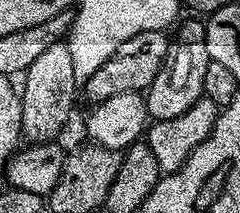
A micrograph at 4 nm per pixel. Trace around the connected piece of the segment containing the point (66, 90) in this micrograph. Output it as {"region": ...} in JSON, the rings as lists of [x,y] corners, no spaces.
{"region":[[[59,42],[48,46],[36,62],[25,72],[26,89],[21,89],[22,98],[22,136],[31,145],[49,144],[59,139],[62,127],[74,112],[74,91],[79,91],[80,77],[74,72],[70,45]]]}

